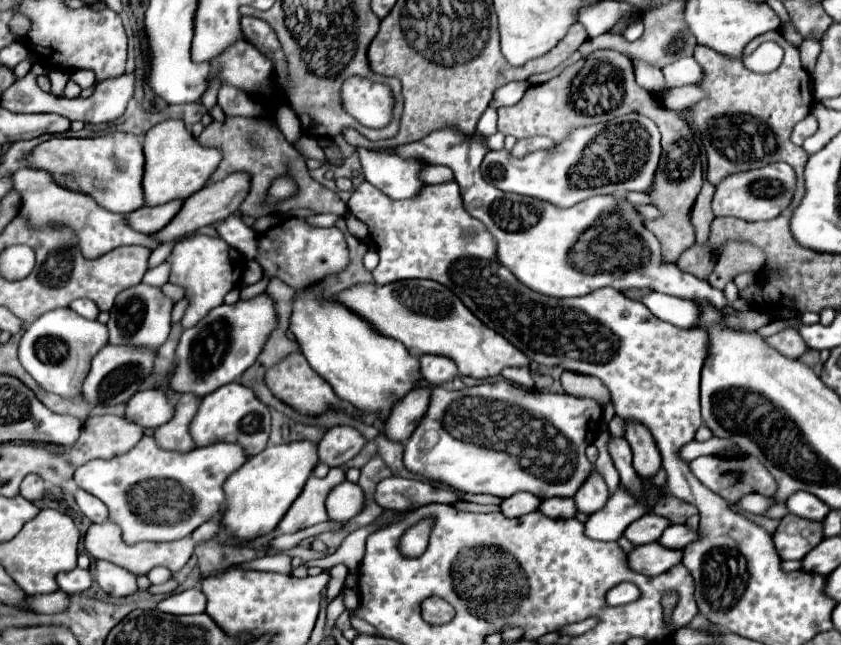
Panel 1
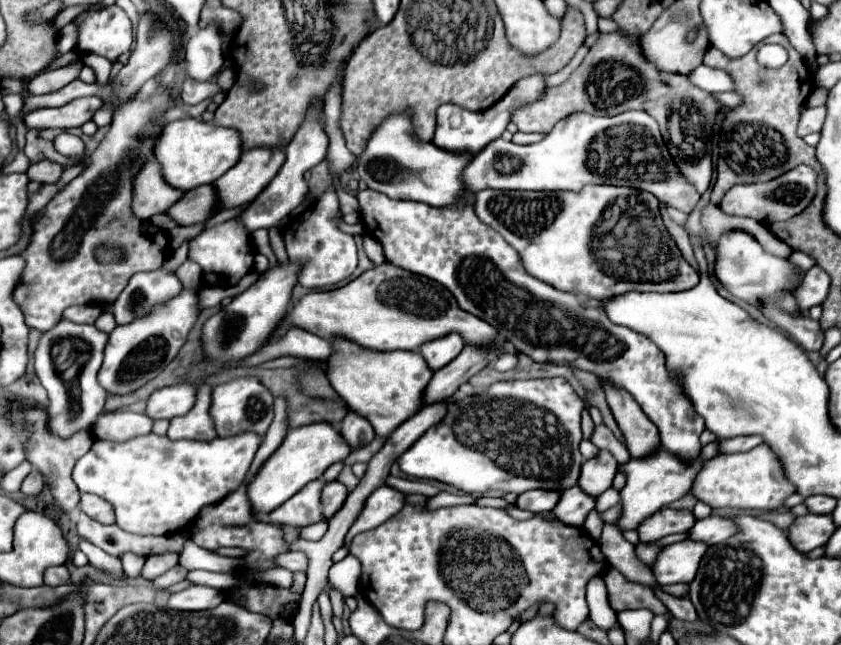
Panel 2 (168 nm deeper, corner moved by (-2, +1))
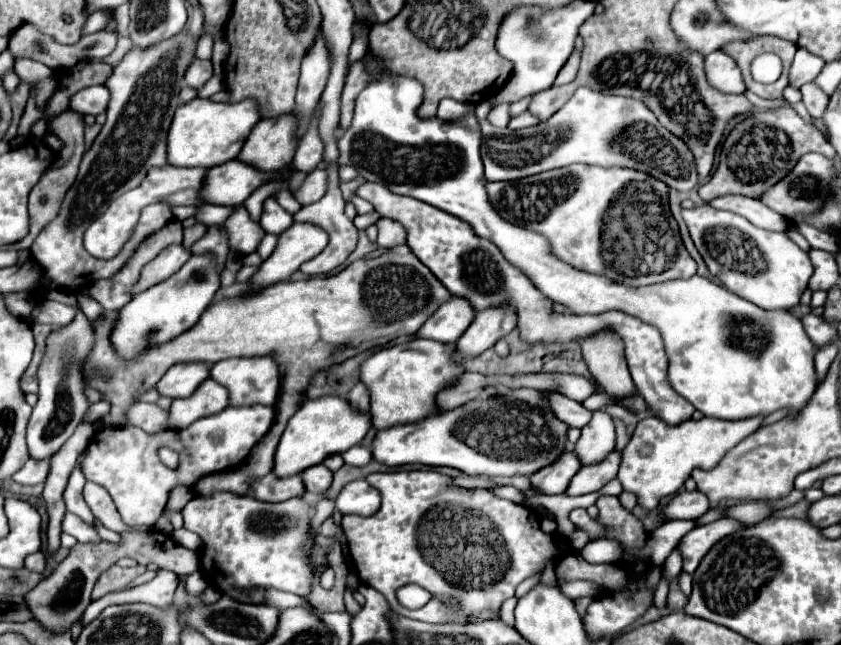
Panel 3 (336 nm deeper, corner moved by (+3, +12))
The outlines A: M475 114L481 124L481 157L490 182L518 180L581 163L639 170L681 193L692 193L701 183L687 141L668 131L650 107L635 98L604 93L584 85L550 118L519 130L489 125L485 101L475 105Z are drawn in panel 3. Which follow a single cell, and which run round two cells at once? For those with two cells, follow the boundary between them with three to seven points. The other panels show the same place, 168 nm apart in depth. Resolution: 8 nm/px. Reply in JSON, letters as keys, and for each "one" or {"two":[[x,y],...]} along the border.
{"A":"one"}

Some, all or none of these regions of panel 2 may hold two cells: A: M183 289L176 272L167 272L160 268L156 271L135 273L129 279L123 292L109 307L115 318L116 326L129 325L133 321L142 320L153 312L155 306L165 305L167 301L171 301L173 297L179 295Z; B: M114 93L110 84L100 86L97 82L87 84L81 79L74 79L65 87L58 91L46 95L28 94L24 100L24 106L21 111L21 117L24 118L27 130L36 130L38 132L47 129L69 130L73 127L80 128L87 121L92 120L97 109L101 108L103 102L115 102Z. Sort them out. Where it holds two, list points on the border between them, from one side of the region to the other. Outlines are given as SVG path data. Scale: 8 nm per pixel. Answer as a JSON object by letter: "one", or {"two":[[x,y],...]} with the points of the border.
{"A":"one","B":{"two":[[104,101],[94,94],[82,95],[61,106],[36,108],[23,117]]}}

